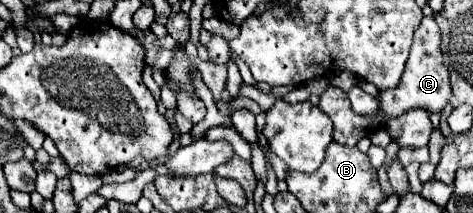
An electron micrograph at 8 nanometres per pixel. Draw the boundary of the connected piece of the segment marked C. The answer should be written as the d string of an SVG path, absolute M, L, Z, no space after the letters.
M423 21L415 29L411 53L409 53L409 59L407 59L407 65L405 65L405 71L403 71L399 85L391 91L379 93L379 107L385 111L387 117L399 117L413 107L421 107L427 111L441 111L449 103L449 99L451 99L449 71L443 65L439 43L441 43L441 33L439 33L437 23Z

